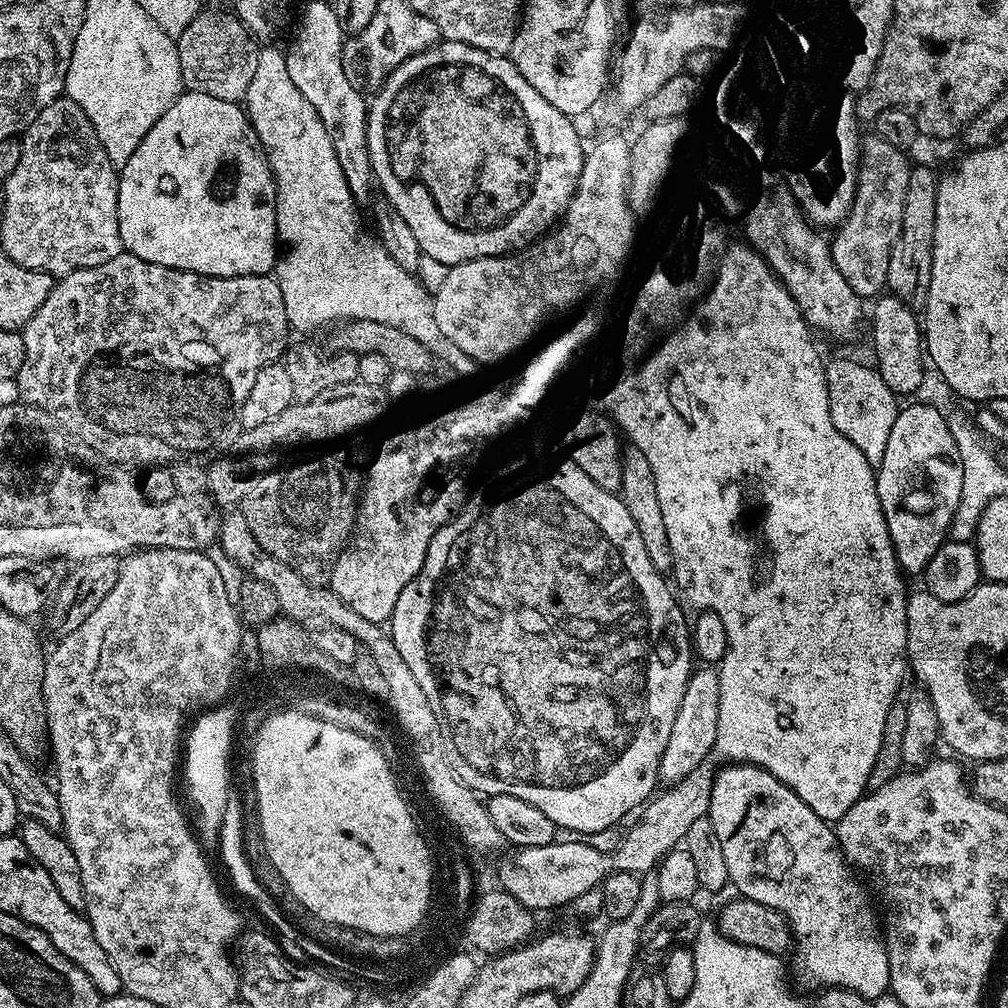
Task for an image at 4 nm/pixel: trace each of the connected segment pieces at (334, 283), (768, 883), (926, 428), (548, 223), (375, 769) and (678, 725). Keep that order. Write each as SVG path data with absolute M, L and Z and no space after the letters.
M264 46L260 48L258 54L258 66L254 69L254 76L250 78L250 84L242 101L243 107L248 114L248 121L254 126L254 130L258 134L258 138L262 142L264 152L268 156L268 164L272 167L272 177L276 183L276 238L279 241L278 255L276 258L276 266L274 269L274 279L278 287L282 290L282 302L286 306L286 318L289 325L296 331L306 332L310 328L316 328L319 324L328 324L331 320L335 322L347 322L349 320L369 320L370 322L386 322L386 326L394 326L399 328L403 333L413 337L416 341L422 342L429 353L437 358L437 361L444 362L452 371L464 378L474 378L479 372L484 372L485 376L492 379L489 381L496 382L502 372L499 365L482 366L470 354L465 354L454 342L450 342L446 338L446 334L438 327L438 321L434 318L434 302L432 301L433 293L427 288L423 288L420 284L419 276L407 272L402 266L398 266L398 262L394 262L394 258L390 258L390 254L386 254L386 250L376 239L375 235L366 233L360 229L360 216L356 213L358 208L357 201L353 200L350 194L350 186L346 186L346 174L342 174L342 166L338 166L338 158L334 158L334 146L330 146L330 138L326 134L326 129L322 127L322 121L318 118L318 110L314 110L314 106L310 106L310 102L306 102L306 98L302 98L302 93L298 91L298 86L294 86L294 82L290 78L290 74L286 71L286 58L281 49L268 48L272 46Z
M734 764L731 765L730 770L724 770L719 773L718 808L719 804L720 816L716 814L711 819L714 822L714 834L718 834L718 842L726 845L728 853L726 870L728 871L731 887L733 889L736 887L740 891L737 893L743 899L762 902L762 906L770 906L788 919L792 929L794 952L796 948L797 974L808 984L824 984L820 986L846 988L850 992L857 992L858 995L865 996L867 1000L877 1000L878 997L885 995L889 991L890 962L888 961L888 951L884 945L882 924L878 919L877 913L876 916L872 913L872 904L868 901L868 896L864 893L863 886L852 877L853 869L850 867L844 853L840 850L840 842L836 838L833 825L827 820L818 818L818 814L814 814L814 810L810 810L810 806L806 806L806 802L802 802L802 798L798 798L798 794L794 794L794 790L790 790L782 782L778 782L778 778L774 778L774 774L770 774L761 768L756 768L753 764Z
M916 404L913 408L901 407L896 413L894 430L890 442L886 444L886 454L878 466L876 485L878 498L890 530L892 545L901 569L905 573L927 573L928 563L938 554L938 550L949 539L952 531L952 520L959 508L962 498L963 482L966 477L966 464L954 450L950 428L943 411L931 408L928 404Z
M444 40L433 48L406 58L385 80L381 80L368 105L368 149L375 183L382 191L383 199L389 200L402 214L406 226L410 226L414 238L418 238L421 253L449 266L461 264L467 260L477 260L483 256L503 256L511 253L517 246L527 245L541 234L547 233L563 217L570 198L578 186L578 178L584 165L585 145L580 145L580 136L576 133L573 117L562 114L512 64L508 56L495 56L486 50L466 46L462 42Z
M280 710L261 724L256 733L256 745L252 748L250 761L252 764L251 785L258 794L258 808L261 812L262 834L269 850L270 859L278 868L286 886L292 892L291 899L300 903L299 907L337 925L355 925L357 932L404 932L406 926L420 921L420 912L426 907L428 900L428 852L423 849L421 838L417 836L412 820L406 818L404 804L398 803L396 786L390 786L387 770L382 770L382 755L373 741L366 737L340 729L332 723L324 722L315 716L306 716L298 710Z
M700 666L693 671L688 679L686 694L682 694L682 706L678 710L678 718L674 720L674 730L670 730L670 742L666 742L666 750L662 752L659 783L671 786L682 782L690 770L694 770L708 757L714 742L718 738L718 698L720 697L720 674L715 667Z

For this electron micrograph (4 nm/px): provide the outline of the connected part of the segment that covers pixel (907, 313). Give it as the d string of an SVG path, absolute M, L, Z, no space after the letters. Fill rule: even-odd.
M885 294L870 308L872 336L876 339L876 361L874 367L882 374L882 382L890 386L897 397L912 396L924 384L924 364L926 368L926 341L921 317L916 317L917 309L893 294Z

